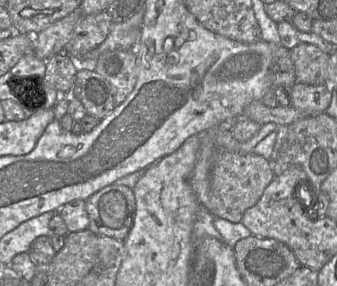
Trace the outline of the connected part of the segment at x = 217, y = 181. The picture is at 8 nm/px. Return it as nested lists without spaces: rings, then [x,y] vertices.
[[[218,151],[210,174],[210,213],[232,223],[240,223],[247,209],[254,206],[274,178],[268,159],[253,153]]]

